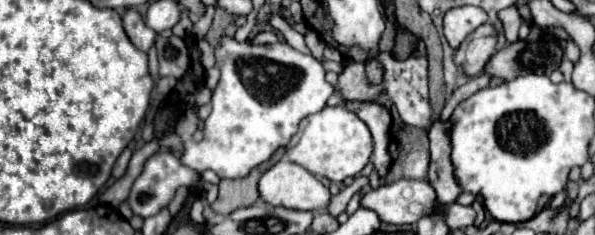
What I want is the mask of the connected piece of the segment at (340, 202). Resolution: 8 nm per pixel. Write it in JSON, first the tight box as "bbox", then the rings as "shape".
{"bbox":[328,176,368,216],"shape":[[[364,176],[356,178],[356,184],[346,186],[344,190],[340,190],[340,192],[330,200],[330,204],[328,204],[328,212],[330,212],[332,216],[338,216],[340,212],[344,212],[346,206],[348,206],[348,202],[350,202],[350,198],[352,198],[362,186],[366,186],[366,184],[368,184],[368,178],[364,178]]]}

